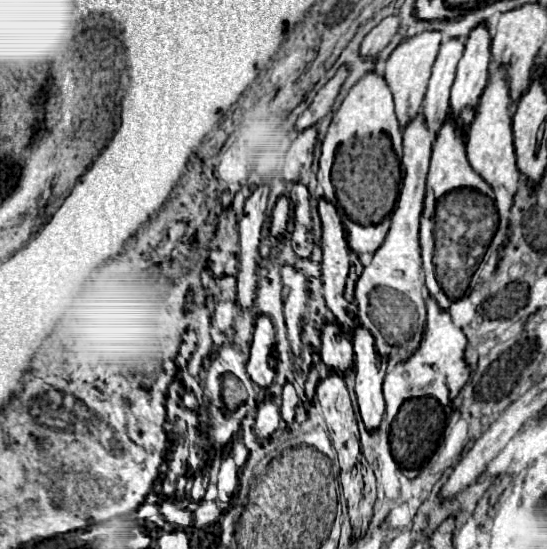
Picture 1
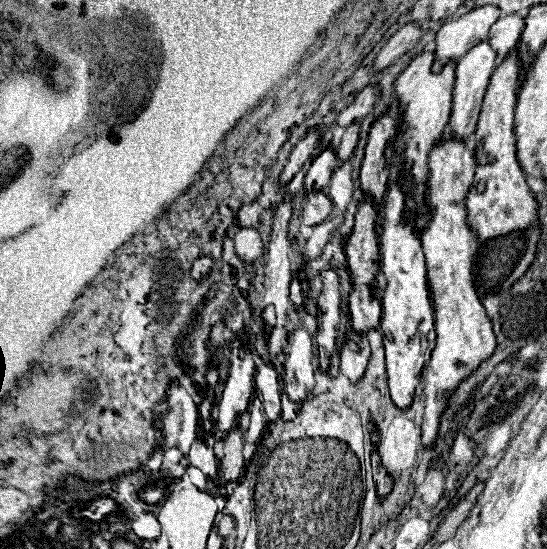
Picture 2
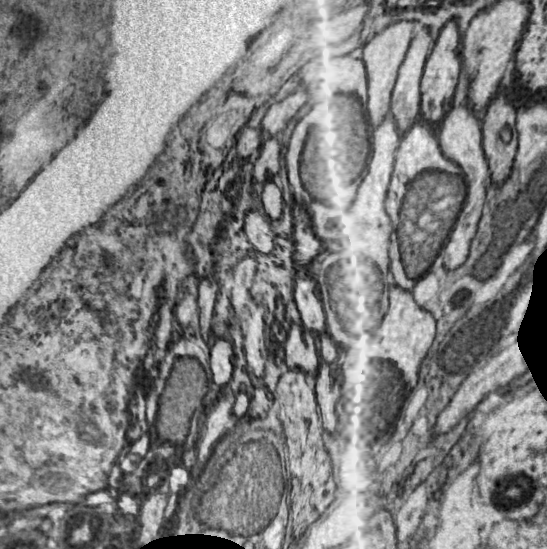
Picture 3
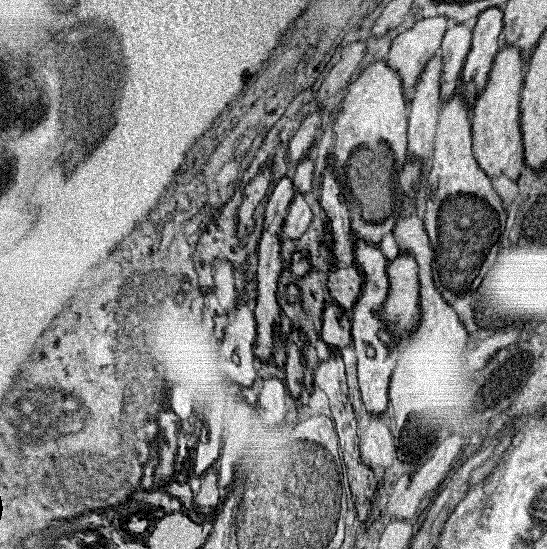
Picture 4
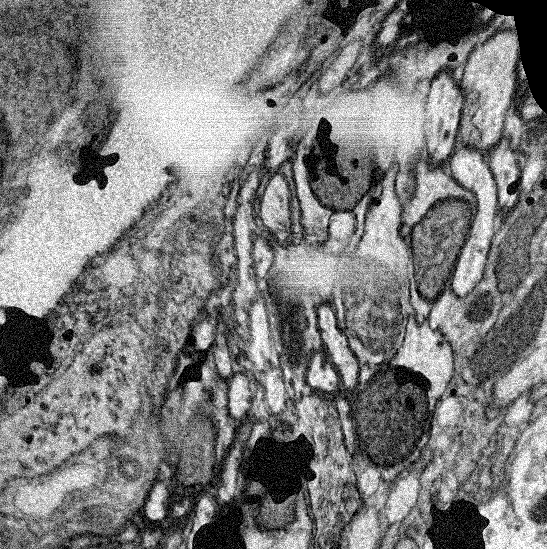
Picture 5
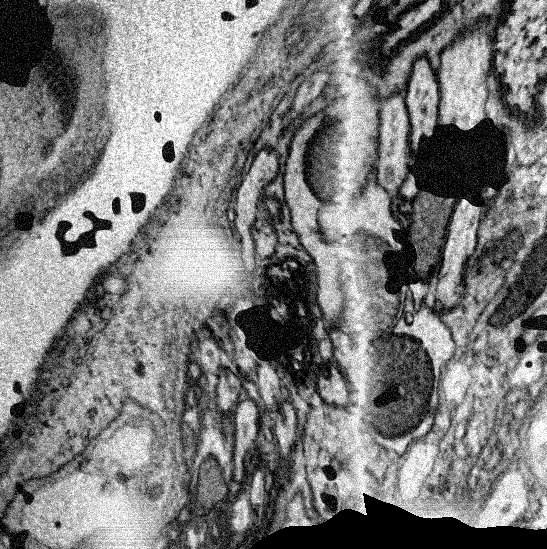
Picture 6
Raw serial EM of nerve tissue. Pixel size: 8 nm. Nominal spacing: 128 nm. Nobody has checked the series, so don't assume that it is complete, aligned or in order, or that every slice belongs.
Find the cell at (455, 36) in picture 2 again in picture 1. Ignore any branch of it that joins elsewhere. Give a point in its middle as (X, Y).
(407, 73)

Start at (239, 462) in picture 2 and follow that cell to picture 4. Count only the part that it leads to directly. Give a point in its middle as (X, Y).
(209, 498)

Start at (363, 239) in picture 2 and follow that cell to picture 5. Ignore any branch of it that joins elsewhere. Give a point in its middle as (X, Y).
(323, 378)

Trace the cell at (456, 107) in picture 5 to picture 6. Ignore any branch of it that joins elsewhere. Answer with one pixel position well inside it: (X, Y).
(422, 95)

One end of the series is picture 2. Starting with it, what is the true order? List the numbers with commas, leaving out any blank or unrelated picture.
2, 4, 1, 3, 5, 6

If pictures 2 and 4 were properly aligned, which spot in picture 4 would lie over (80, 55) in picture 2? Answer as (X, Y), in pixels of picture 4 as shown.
(39, 74)

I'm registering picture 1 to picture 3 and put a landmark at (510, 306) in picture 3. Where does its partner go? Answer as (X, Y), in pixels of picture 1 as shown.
(546, 325)

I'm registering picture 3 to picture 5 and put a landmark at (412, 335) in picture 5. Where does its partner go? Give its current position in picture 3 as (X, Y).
(390, 315)

